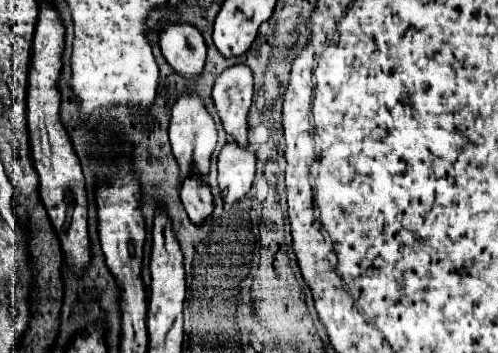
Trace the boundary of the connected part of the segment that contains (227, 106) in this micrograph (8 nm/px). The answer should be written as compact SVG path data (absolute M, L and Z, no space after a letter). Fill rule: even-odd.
M247 65L227 67L213 85L213 101L229 139L247 145L247 115L253 99L253 73Z

